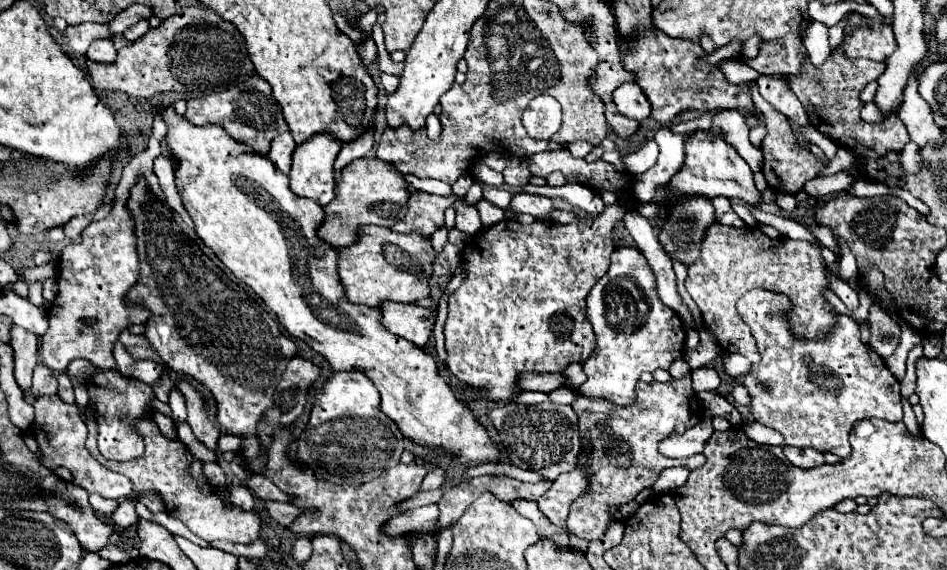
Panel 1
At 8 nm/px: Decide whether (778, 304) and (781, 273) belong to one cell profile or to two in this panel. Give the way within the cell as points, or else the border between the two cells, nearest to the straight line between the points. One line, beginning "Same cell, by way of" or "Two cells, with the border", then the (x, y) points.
Two cells, with the border (739, 300), (748, 290), (756, 288), (788, 295), (790, 302), (793, 303), (793, 312), (789, 317), (789, 323), (793, 331), (801, 337)

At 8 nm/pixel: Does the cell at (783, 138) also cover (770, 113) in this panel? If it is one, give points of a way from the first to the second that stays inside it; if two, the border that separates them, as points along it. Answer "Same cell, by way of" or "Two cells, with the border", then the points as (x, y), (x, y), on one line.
Same cell, by way of (776, 126)

